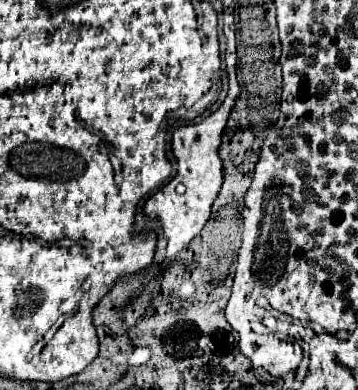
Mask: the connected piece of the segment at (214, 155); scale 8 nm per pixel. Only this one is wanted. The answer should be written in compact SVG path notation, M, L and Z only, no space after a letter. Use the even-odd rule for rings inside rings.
M232 78L230 94L226 98L228 106L222 104L218 112L206 116L198 124L180 126L172 136L172 150L174 150L176 162L180 164L180 172L174 176L174 180L168 186L158 190L144 206L144 212L148 216L154 216L162 222L164 236L168 240L168 256L178 254L194 236L200 234L204 224L210 220L212 202L216 200L216 196L220 192L220 186L224 182L224 162L218 154L218 148L220 148L220 142L222 142L224 126L228 122L230 104L234 104L236 94L238 94L238 84ZM180 184L184 186L184 192L178 192Z

